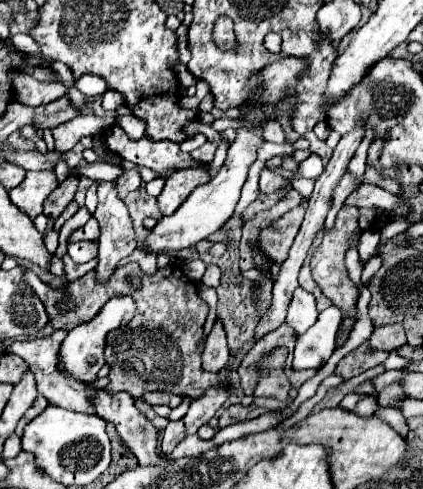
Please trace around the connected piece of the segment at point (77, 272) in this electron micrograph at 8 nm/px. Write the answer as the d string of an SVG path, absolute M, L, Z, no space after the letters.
M64 255L62 261L64 261L64 269L66 269L66 277L68 277L68 281L76 281L76 279L80 279L84 273L88 273L90 269L95 269L98 265L98 258L88 261L87 263L82 263L82 265L78 265L78 263L73 263L68 255Z

